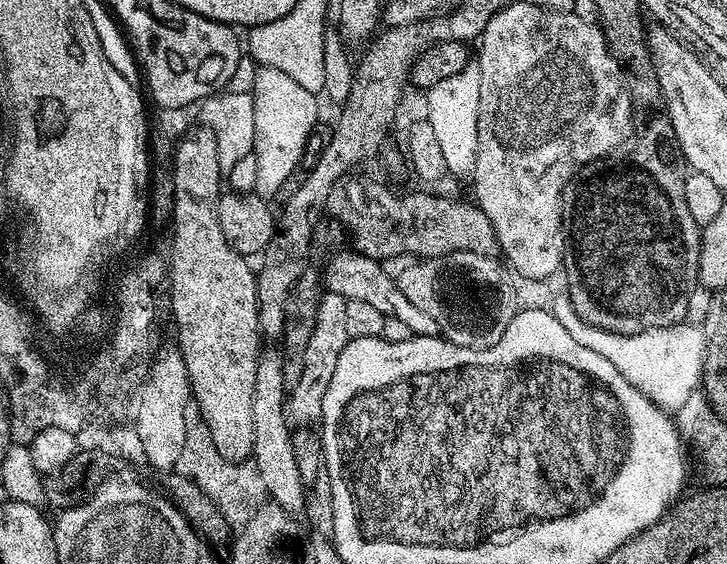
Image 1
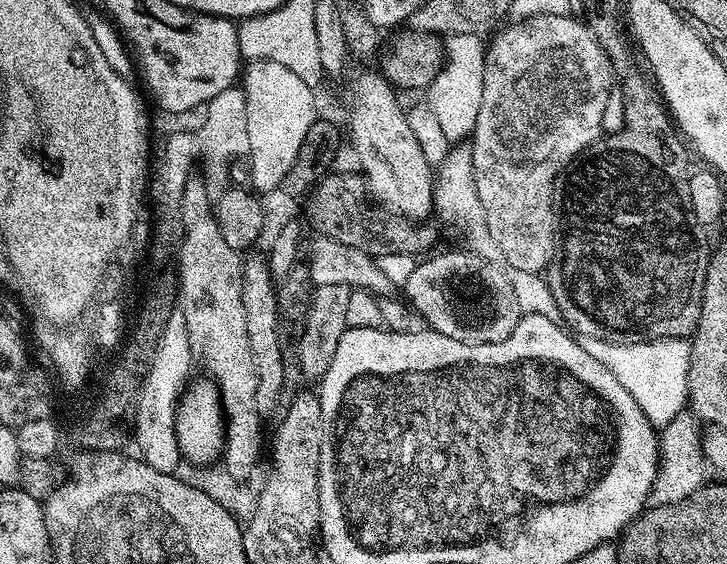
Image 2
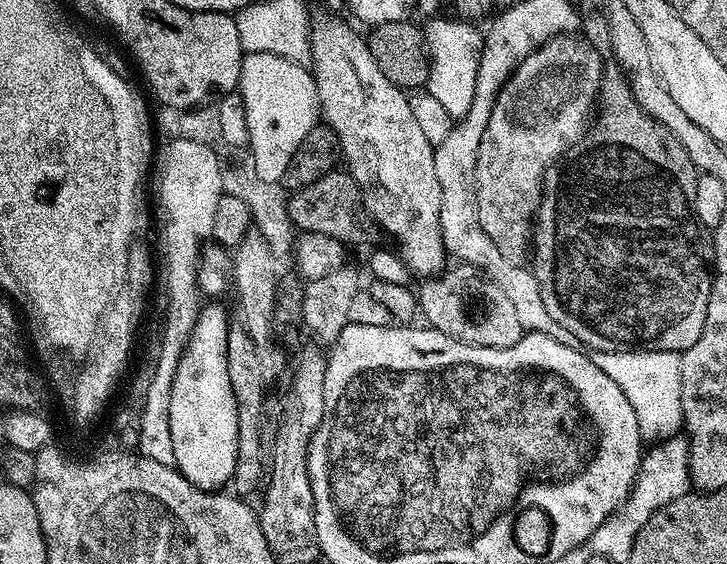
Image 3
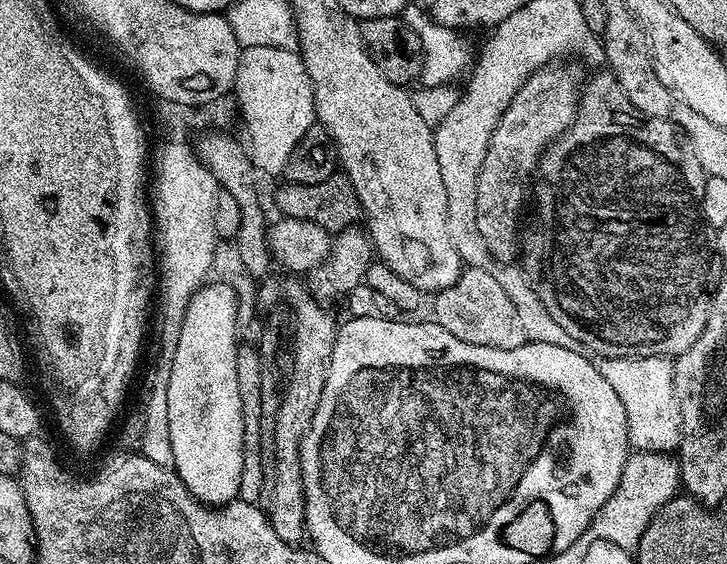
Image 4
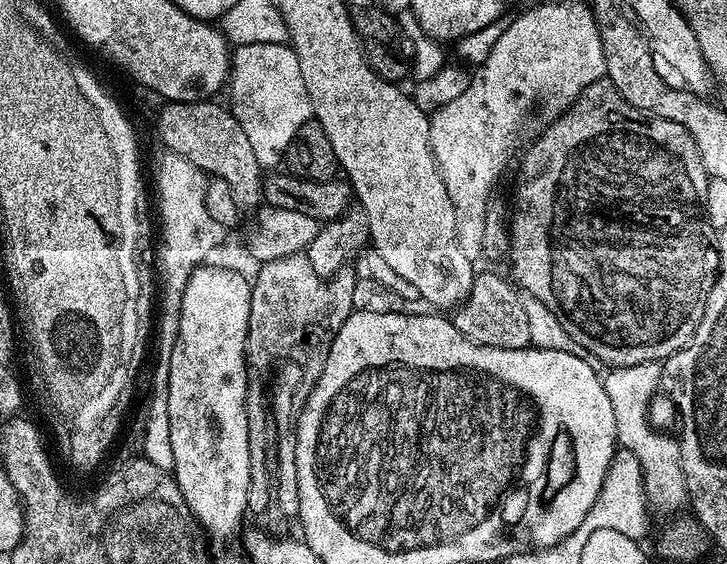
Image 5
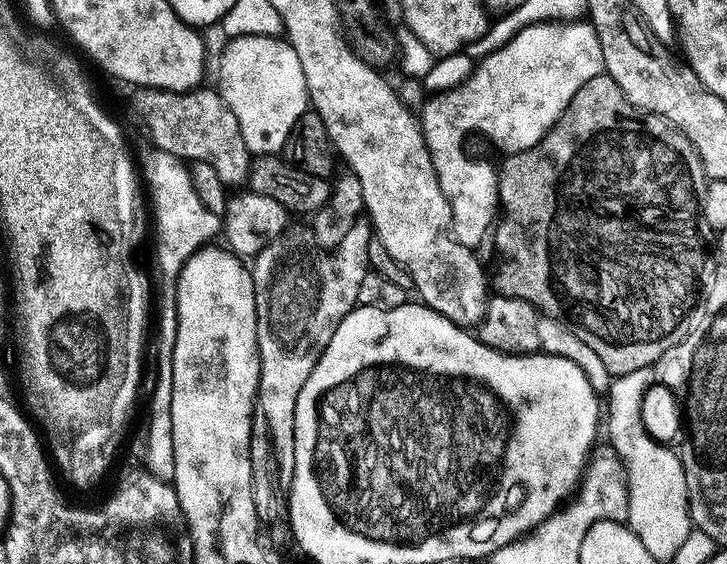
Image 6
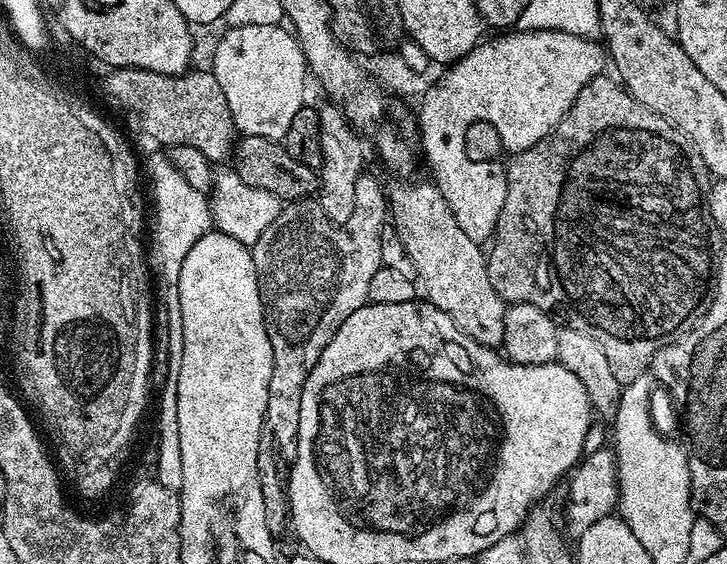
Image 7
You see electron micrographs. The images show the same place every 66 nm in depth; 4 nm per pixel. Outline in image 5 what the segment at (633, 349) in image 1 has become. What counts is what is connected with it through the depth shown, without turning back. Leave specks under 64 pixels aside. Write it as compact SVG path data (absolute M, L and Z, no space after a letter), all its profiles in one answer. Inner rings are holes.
M659 363L635 364L625 368L612 368L602 376L606 394L610 394L610 406L614 406L614 422L619 447L630 450L641 464L644 475L644 488L647 501L653 509L676 514L685 507L688 499L686 482L682 474L680 461L680 442L675 435L655 432L648 421L648 407L652 404L652 395L662 384L662 368Z

